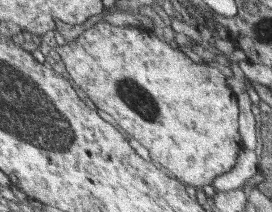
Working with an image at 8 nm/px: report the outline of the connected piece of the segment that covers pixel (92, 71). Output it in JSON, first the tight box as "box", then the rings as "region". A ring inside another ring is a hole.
{"box":[57,22,245,187],"region":[[[110,22],[103,26],[95,23],[77,38],[66,40],[57,50],[75,85],[91,96],[117,127],[147,148],[151,160],[171,176],[202,187],[235,168],[245,149],[239,134],[239,102],[221,70],[191,60],[181,50],[159,40],[150,29],[115,26]],[[99,50],[109,56],[99,58]]]}

